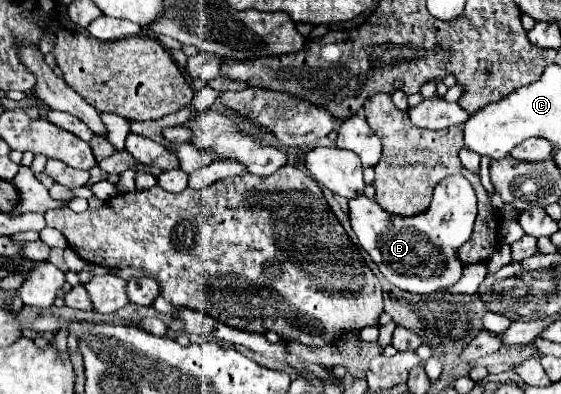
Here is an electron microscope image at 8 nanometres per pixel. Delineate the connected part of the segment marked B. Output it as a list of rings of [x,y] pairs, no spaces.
[[[445,177],[433,193],[431,207],[415,217],[397,217],[387,213],[385,209],[375,203],[375,199],[369,199],[367,195],[361,195],[359,199],[349,201],[349,219],[355,235],[359,237],[359,245],[371,255],[371,259],[379,265],[379,271],[385,275],[389,283],[403,291],[411,293],[433,293],[443,291],[445,287],[451,287],[459,281],[463,263],[459,263],[457,249],[471,237],[471,229],[477,217],[477,199],[471,183],[467,183],[463,177]]]

